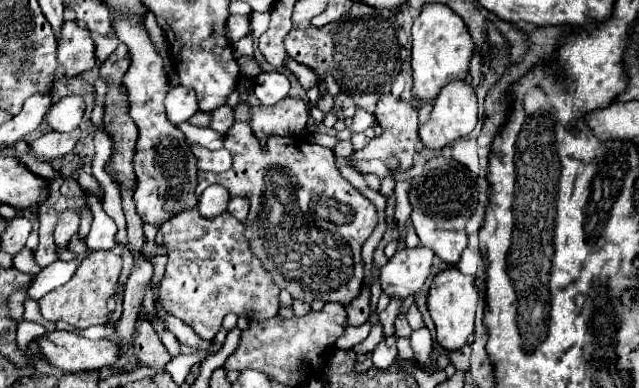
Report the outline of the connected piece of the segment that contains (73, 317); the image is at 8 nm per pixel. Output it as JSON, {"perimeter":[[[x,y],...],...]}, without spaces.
{"perimeter":[[[98,251],[98,253],[88,255],[80,263],[78,271],[74,273],[74,277],[66,285],[46,293],[38,301],[42,317],[52,321],[52,323],[64,321],[64,323],[70,323],[78,329],[86,329],[86,327],[92,327],[92,325],[106,323],[110,319],[106,303],[112,297],[112,291],[114,291],[114,285],[116,285],[118,277],[120,277],[120,271],[122,271],[120,255],[116,255],[112,251]]]}

